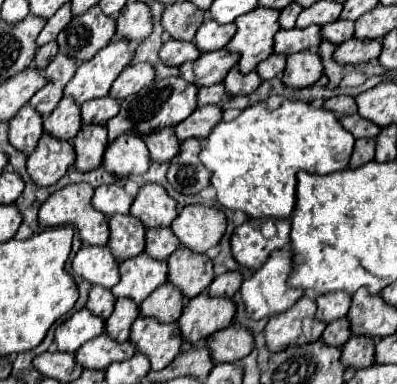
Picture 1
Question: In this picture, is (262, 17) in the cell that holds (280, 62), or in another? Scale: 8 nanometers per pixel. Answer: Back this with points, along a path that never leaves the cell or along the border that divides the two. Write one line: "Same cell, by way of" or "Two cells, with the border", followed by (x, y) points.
Two cells, with the border (256, 70), (257, 66), (262, 61), (264, 61), (264, 59), (267, 59), (268, 57), (270, 57), (272, 53), (275, 52)

